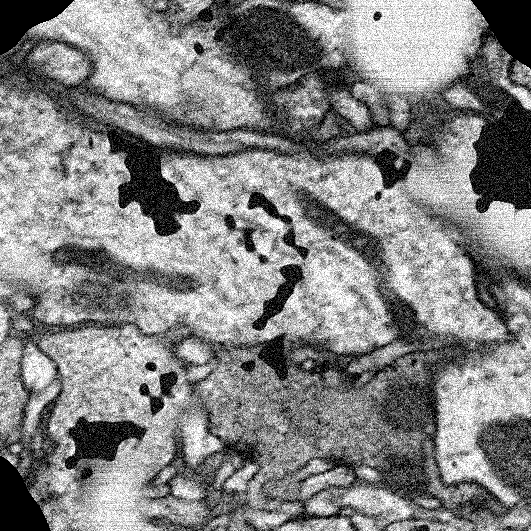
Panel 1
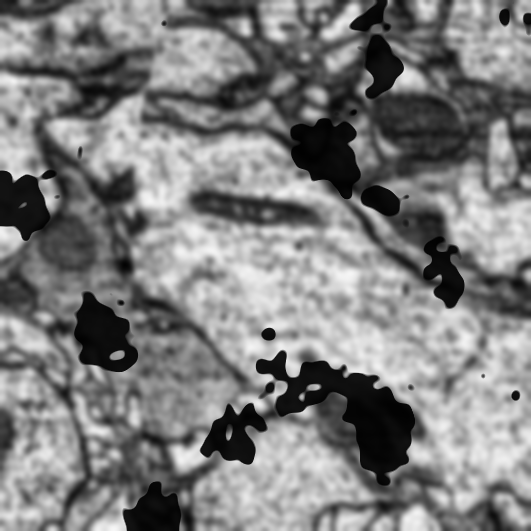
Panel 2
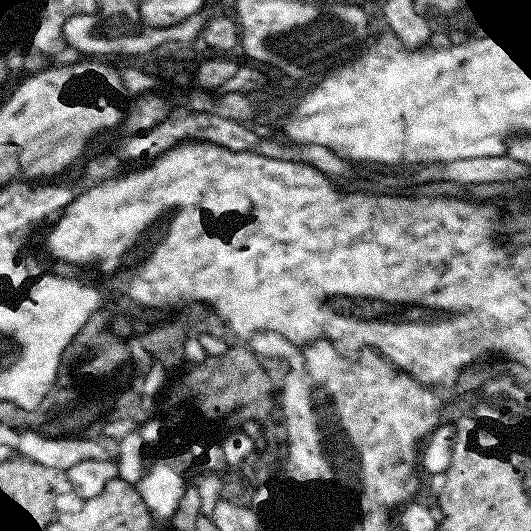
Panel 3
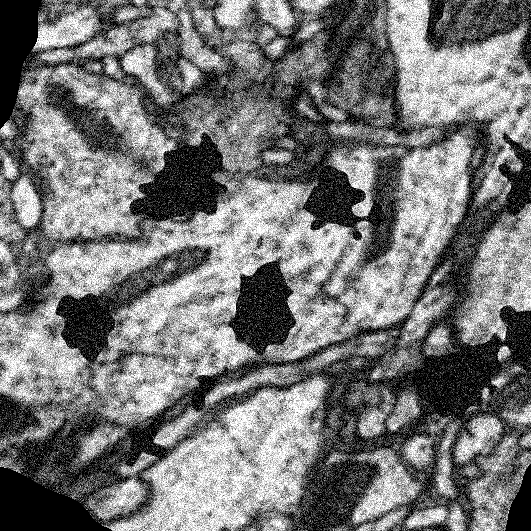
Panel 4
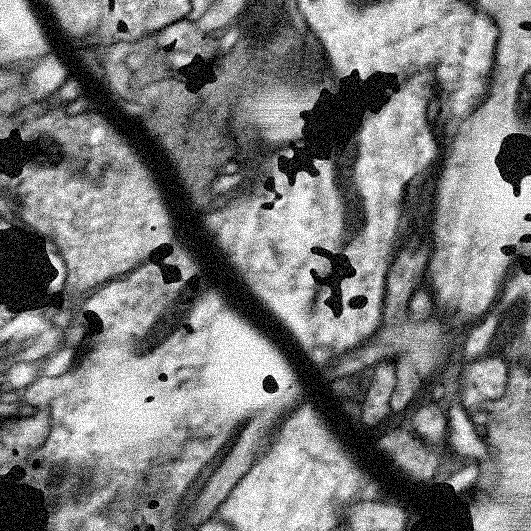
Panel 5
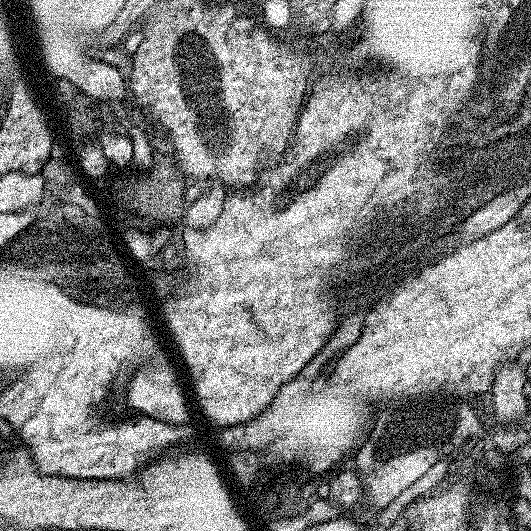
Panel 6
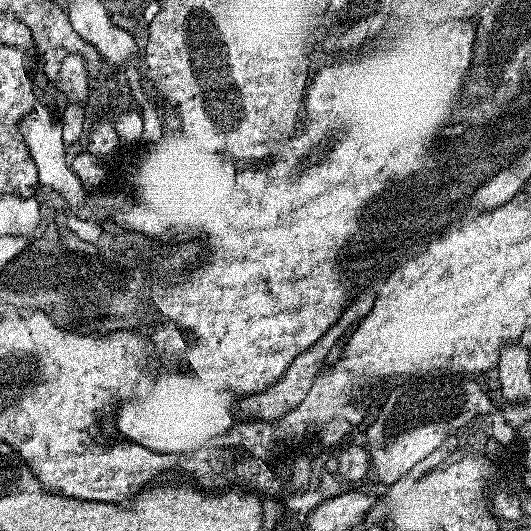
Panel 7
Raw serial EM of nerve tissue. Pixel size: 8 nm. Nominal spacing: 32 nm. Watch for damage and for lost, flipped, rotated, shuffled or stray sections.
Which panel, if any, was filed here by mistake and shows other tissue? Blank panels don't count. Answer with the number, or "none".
none

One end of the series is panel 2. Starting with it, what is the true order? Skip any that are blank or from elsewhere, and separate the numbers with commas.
2, 1, 5, 4, 3, 6, 7

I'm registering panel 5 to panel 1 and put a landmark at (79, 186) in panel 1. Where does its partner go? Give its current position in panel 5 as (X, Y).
(192, 395)

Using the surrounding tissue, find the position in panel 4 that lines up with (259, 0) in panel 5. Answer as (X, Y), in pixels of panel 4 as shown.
(352, 0)

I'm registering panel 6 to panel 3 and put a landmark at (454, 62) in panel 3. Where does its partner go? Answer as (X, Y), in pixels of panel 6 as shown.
(527, 324)

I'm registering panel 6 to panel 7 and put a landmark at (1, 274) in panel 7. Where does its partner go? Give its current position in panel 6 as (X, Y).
(7, 250)

